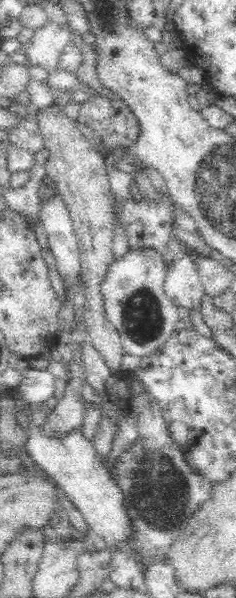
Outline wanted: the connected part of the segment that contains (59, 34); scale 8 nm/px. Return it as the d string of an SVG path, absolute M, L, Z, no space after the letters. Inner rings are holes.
M48 22L41 28L36 28L24 46L29 65L39 65L48 73L60 69L62 53L70 43L69 32L56 22Z

